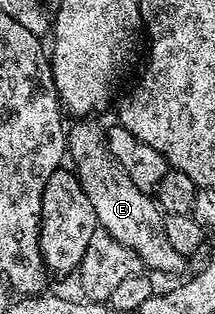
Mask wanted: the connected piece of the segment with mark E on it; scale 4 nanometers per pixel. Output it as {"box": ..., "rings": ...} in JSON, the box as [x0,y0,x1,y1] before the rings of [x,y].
{"box":[66,119,186,273],"rings":[[[96,119],[73,120],[66,129],[66,153],[70,161],[72,157],[71,164],[74,166],[76,178],[82,183],[82,191],[86,191],[90,203],[94,206],[94,215],[99,228],[106,230],[114,239],[118,239],[122,247],[130,247],[130,251],[138,254],[149,270],[157,269],[160,273],[176,273],[183,265],[186,265],[185,257],[176,250],[174,243],[170,243],[166,235],[164,213],[160,206],[149,194],[143,193],[137,187],[132,176],[122,168],[116,156],[108,150],[105,126],[100,126]]]}

